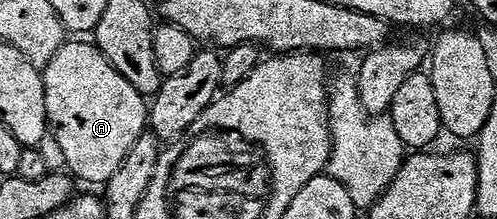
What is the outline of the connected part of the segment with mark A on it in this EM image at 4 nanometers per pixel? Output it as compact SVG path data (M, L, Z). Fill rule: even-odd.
M90 41L63 43L56 57L52 57L52 61L46 63L42 71L42 80L48 131L56 141L56 145L60 145L61 151L64 152L64 161L69 174L75 180L83 179L86 183L99 183L99 185L109 183L116 169L124 165L124 157L132 153L132 145L136 145L136 141L140 141L140 137L147 134L147 96L132 89L132 85L128 85L128 81L124 81L122 74L108 61L108 57L104 57L102 50Z

